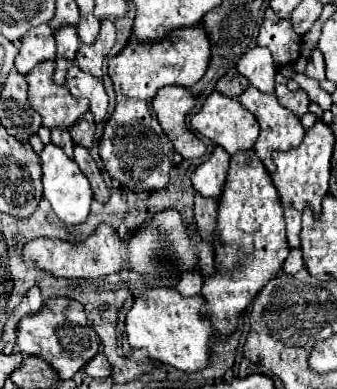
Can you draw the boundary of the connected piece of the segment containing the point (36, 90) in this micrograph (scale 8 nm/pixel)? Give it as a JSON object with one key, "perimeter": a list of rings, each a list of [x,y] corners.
{"perimeter":[[[44,61],[28,73],[28,103],[40,113],[42,127],[70,129],[88,111],[88,101],[74,99],[66,87],[56,85],[52,81],[54,67],[54,61]]]}

